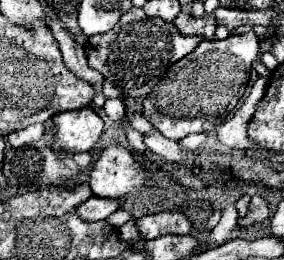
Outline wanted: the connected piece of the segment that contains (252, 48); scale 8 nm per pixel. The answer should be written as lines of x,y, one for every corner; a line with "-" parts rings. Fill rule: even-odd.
254,31
230,35
224,41
202,41
192,53
172,65
162,81
144,99
144,117
168,139
180,141
190,133
212,131
238,107
256,59
260,59
260,39

